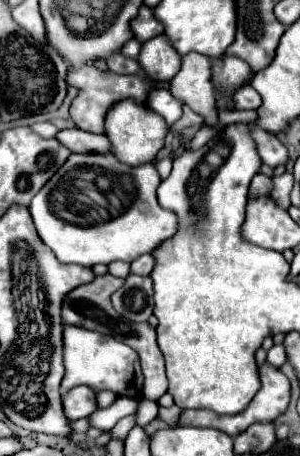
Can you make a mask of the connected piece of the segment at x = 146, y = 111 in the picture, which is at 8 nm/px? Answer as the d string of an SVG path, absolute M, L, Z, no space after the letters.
M134 100L118 102L108 112L108 118L106 118L106 136L112 142L114 156L130 166L152 162L156 158L158 150L164 146L166 132L168 132L168 126L164 122L164 118L158 118L158 114L152 112L150 108L138 106Z

